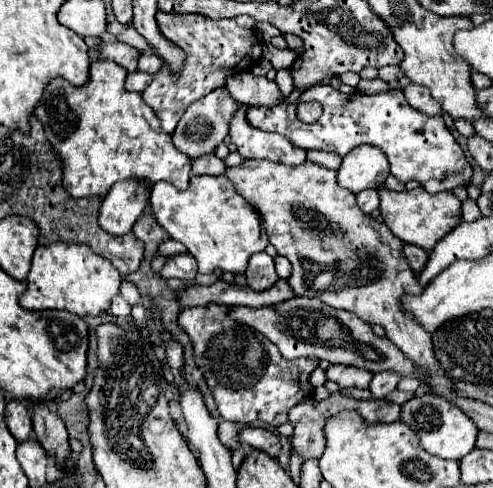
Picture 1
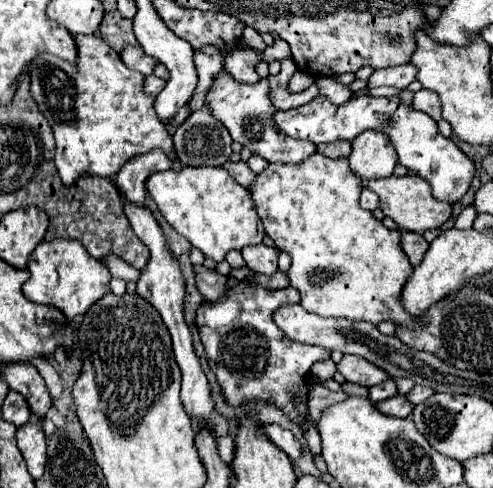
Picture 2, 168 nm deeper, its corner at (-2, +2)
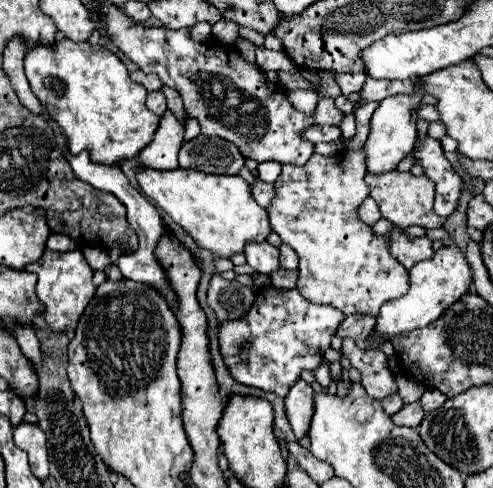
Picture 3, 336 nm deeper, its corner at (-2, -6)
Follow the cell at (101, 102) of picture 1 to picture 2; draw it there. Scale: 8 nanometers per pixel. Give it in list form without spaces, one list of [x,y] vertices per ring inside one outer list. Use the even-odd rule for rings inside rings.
[[[76,36],[78,44],[78,64],[72,66],[56,56],[38,56],[30,68],[30,92],[36,100],[40,112],[52,126],[56,138],[56,168],[64,186],[72,186],[82,176],[102,176],[112,178],[118,170],[138,154],[148,154],[156,148],[164,150],[166,156],[178,164],[178,154],[172,144],[172,136],[166,124],[154,112],[154,96],[142,90],[144,76],[132,72],[120,60],[120,54],[104,40],[96,36]]]

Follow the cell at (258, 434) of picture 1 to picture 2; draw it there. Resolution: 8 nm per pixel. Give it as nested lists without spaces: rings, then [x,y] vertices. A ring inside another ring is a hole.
[[[268,424],[262,430],[274,446],[278,446],[282,452],[290,456],[290,460],[300,458],[300,442],[294,438],[294,434],[288,428],[282,428],[278,424]]]

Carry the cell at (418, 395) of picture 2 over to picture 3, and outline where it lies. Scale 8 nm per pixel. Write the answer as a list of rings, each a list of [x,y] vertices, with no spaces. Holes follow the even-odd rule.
[[[436,388],[426,390],[424,396],[422,396],[422,400],[420,400],[424,412],[432,412],[432,410],[436,410],[436,408],[440,408],[444,402],[446,402],[446,396],[444,396],[440,390],[436,390]]]

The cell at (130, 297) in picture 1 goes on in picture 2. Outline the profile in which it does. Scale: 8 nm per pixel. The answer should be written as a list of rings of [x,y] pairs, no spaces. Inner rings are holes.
[[[106,256],[104,262],[106,262],[106,266],[108,266],[108,270],[112,272],[114,278],[120,278],[120,280],[124,280],[124,282],[138,282],[140,270],[128,266],[124,260],[120,260],[120,258],[116,258],[116,256]]]

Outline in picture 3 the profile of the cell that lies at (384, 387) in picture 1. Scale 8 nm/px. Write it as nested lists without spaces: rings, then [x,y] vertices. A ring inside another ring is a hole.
[[[394,394],[394,396],[388,396],[388,398],[384,398],[382,400],[382,406],[384,406],[384,410],[386,410],[386,414],[396,414],[402,406],[404,406],[404,402],[402,402],[402,398],[398,396],[398,394]]]

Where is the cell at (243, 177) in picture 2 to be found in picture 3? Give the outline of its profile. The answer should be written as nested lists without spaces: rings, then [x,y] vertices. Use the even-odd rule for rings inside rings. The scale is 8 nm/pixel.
[[[258,180],[254,186],[252,186],[252,194],[254,194],[254,198],[256,198],[256,202],[260,204],[260,206],[270,206],[270,202],[272,202],[272,198],[274,198],[274,184],[266,184],[266,182],[262,182],[262,180]]]

